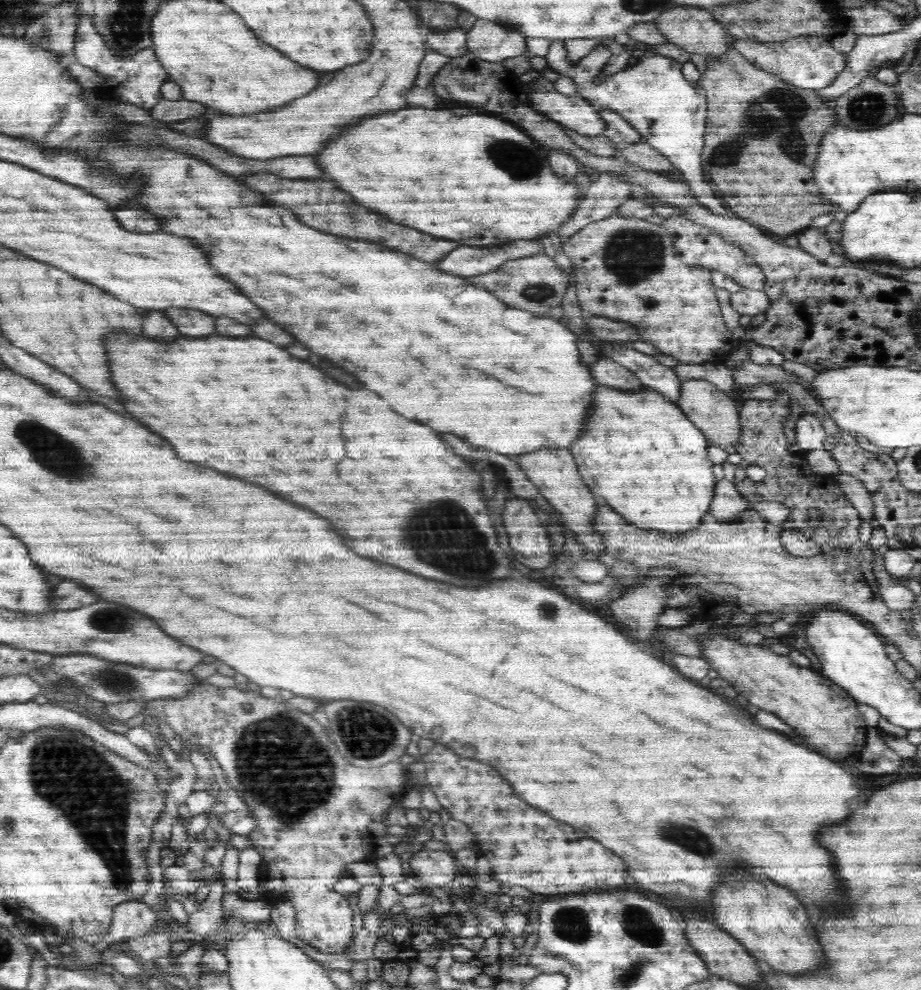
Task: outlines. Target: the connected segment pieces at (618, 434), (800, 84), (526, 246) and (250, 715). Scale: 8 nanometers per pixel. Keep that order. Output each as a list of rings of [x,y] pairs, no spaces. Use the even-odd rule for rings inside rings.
[[[641,383],[633,389],[616,388],[616,386],[608,386],[608,384],[594,384],[594,390],[590,392],[590,402],[586,406],[586,414],[582,420],[582,430],[576,434],[576,438],[570,442],[570,452],[574,454],[574,460],[578,464],[578,470],[586,482],[586,486],[590,486],[590,492],[596,496],[606,498],[606,502],[620,514],[624,514],[628,518],[628,522],[636,522],[636,526],[652,526],[658,530],[668,530],[668,532],[676,532],[680,530],[691,529],[700,518],[704,511],[708,511],[708,504],[712,498],[712,490],[716,481],[712,474],[712,461],[708,459],[708,445],[706,435],[686,416],[682,407],[672,401],[668,395],[664,395],[662,391],[656,390],[654,385],[650,383]]]
[[[801,34],[777,41],[760,41],[752,37],[735,39],[738,52],[760,70],[777,80],[801,89],[821,89],[828,86],[847,68],[848,54],[836,50],[829,38],[822,35]]]
[[[520,238],[520,240],[506,240],[504,244],[498,244],[498,246],[494,246],[494,244],[492,246],[464,244],[464,246],[452,250],[452,254],[448,254],[438,264],[446,272],[472,276],[472,274],[480,274],[480,272],[488,272],[488,270],[492,272],[500,264],[504,264],[505,260],[511,258],[544,254],[544,245],[539,241]]]
[[[201,681],[192,690],[188,690],[184,696],[166,696],[166,698],[154,698],[154,700],[147,701],[147,710],[144,712],[145,716],[156,716],[166,720],[174,732],[178,734],[180,739],[184,742],[196,742],[202,746],[202,749],[214,756],[214,760],[218,760],[220,768],[222,768],[222,774],[226,777],[227,784],[231,786],[231,792],[238,795],[240,802],[247,808],[248,816],[252,818],[254,822],[254,828],[252,832],[246,837],[251,842],[251,846],[254,847],[261,858],[260,870],[259,870],[259,891],[267,898],[267,906],[273,904],[280,904],[280,902],[286,902],[292,906],[292,910],[296,912],[296,923],[293,935],[303,940],[312,946],[318,954],[328,954],[328,956],[334,956],[334,954],[340,954],[346,944],[352,942],[354,935],[352,928],[352,920],[354,920],[354,910],[350,905],[351,897],[343,895],[336,890],[334,886],[342,880],[342,878],[348,878],[353,876],[350,873],[350,866],[352,864],[358,864],[358,862],[367,862],[374,860],[373,847],[375,846],[374,836],[368,830],[368,824],[370,820],[380,820],[386,823],[386,816],[388,815],[388,807],[392,802],[396,802],[398,798],[403,794],[403,789],[406,784],[409,784],[407,777],[405,776],[405,768],[398,760],[384,763],[382,766],[352,766],[349,762],[346,762],[342,755],[338,753],[338,750],[328,742],[328,738],[322,736],[322,732],[327,730],[322,727],[312,715],[305,714],[300,710],[289,707],[286,701],[279,698],[267,698],[260,692],[252,692],[252,690],[238,690],[234,688],[220,688],[218,686],[211,686],[206,682]],[[358,799],[360,803],[360,810],[351,806],[351,800]]]

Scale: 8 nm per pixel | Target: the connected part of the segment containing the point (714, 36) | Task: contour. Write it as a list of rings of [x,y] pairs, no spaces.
[[[674,5],[660,9],[653,23],[665,41],[679,44],[688,52],[721,53],[725,32],[704,7]]]

